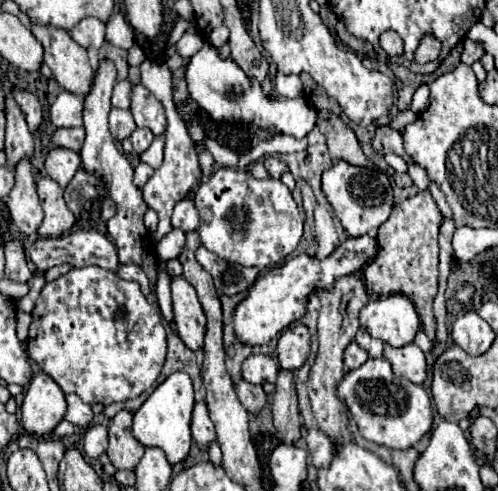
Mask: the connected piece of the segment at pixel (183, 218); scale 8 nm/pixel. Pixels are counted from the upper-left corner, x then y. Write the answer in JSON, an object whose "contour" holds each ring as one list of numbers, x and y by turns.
{"contour":[[190,198,180,200,176,204,174,214,172,214,172,226,180,228,182,232,194,232,194,230,198,230,198,212,196,212,196,208,194,208]]}

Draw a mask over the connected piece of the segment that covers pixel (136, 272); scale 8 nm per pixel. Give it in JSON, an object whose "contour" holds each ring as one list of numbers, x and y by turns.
{"contour":[[126,264,126,266,120,266,120,268,116,270,116,274,118,274,120,278,124,278,124,280,134,280,134,282,138,282,138,284,140,284,140,290,142,290,144,296,150,294,148,278,146,278,146,274,142,272,140,266,136,266,136,264]]}

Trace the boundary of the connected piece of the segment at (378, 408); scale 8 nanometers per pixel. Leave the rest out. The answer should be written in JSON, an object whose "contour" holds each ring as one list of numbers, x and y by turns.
{"contour":[[370,358,360,368,348,372,338,386,338,396,346,402,360,434,370,442,394,450,408,450,432,432,434,414,430,396,420,384,394,376,386,358]]}

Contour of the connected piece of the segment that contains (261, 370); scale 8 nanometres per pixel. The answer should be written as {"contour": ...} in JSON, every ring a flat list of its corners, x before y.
{"contour":[[250,354,242,364,242,378,252,384,274,382,278,376,278,366,272,356]]}

